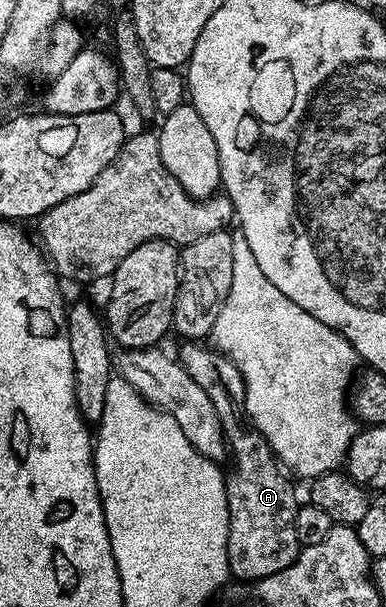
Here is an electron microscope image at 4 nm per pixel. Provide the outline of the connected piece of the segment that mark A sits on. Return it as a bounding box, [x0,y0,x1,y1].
[179,342,299,581]

